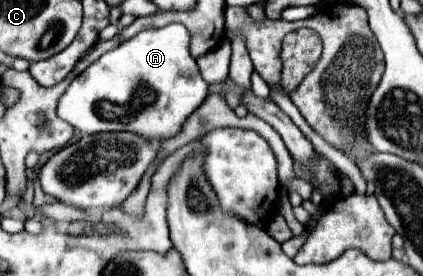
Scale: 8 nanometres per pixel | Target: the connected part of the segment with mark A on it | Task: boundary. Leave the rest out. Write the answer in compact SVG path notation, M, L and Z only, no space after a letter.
M169 24L157 30L139 32L85 68L59 100L59 116L83 134L133 132L151 144L173 138L185 120L207 96L207 82L201 78L187 48L187 28Z

